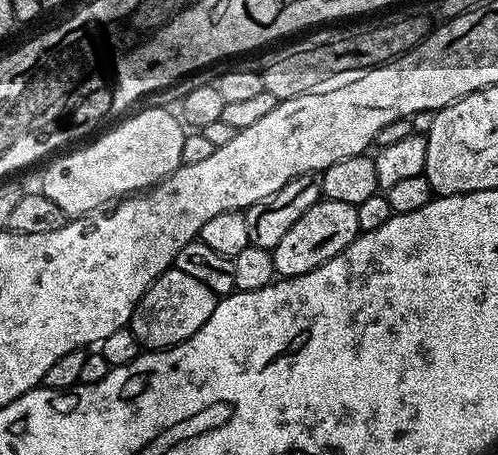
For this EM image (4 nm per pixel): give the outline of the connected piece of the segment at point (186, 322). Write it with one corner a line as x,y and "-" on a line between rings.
171,267
140,298
128,327
136,334
139,345
150,350
169,348
171,344
179,344
196,334
196,330
200,330
204,322
208,322
215,303
214,292
208,290
204,282
191,278
179,268

